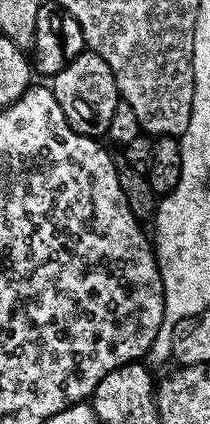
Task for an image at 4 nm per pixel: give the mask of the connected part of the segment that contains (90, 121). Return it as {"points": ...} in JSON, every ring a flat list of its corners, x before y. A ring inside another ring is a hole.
{"points":[[85,50,77,58,70,60,65,70,53,77,49,87,57,98,69,127,82,136,102,137,113,118,113,110,117,110,121,103,113,70,109,70,109,62,90,50]]}

